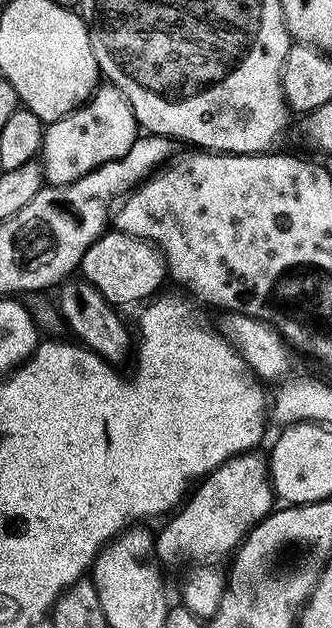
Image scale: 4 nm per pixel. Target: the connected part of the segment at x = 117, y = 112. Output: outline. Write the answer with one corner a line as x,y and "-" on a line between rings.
108,83
98,84
88,101
63,115
63,119
55,119
45,125
39,160
45,170
46,182
51,185
75,183
99,167
123,159
138,136
135,111
131,111
131,103
127,103
123,91

